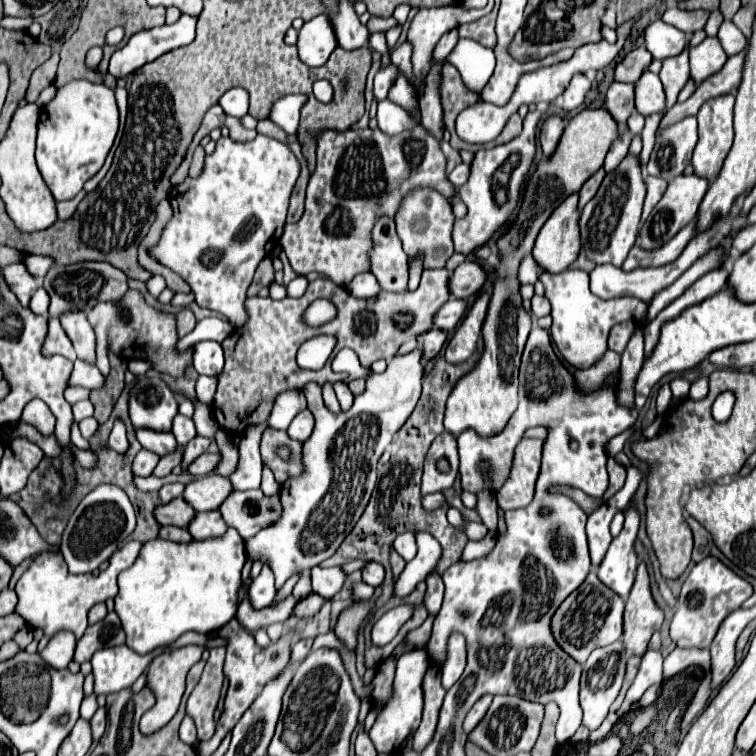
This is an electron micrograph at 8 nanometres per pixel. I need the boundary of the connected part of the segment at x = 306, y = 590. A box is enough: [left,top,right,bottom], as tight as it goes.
[292,572,312,600]

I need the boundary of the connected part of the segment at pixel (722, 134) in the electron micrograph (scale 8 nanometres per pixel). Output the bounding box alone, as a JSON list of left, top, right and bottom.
[692,94,734,182]

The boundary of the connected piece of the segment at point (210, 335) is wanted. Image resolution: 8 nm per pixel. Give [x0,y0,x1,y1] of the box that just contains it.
[178,318,234,350]

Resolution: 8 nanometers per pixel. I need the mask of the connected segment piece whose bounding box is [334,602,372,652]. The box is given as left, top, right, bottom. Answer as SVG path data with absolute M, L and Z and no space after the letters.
M352 602L346 610L342 610L342 614L338 616L336 622L336 636L340 638L342 644L346 644L346 648L350 652L356 650L356 642L358 642L358 632L364 624L364 620L372 614L372 604L370 602Z

